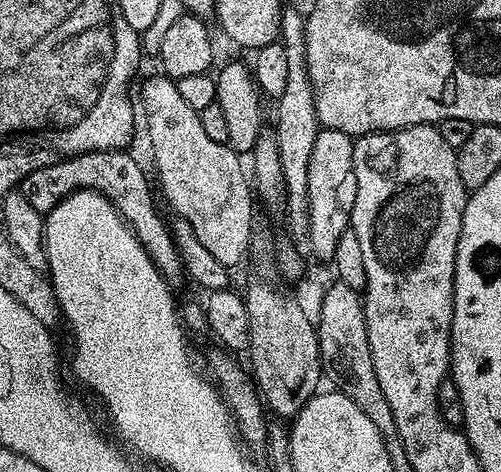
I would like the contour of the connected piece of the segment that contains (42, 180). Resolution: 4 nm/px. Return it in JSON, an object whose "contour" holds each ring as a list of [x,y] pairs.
{"contour":[[[115,148],[101,149],[97,153],[81,154],[69,162],[58,163],[55,166],[45,166],[44,169],[33,171],[28,177],[24,178],[17,187],[17,191],[37,210],[40,214],[52,212],[59,204],[60,200],[66,198],[71,192],[80,190],[90,190],[100,192],[106,200],[111,201],[111,205],[117,209],[123,216],[123,220],[134,230],[136,238],[143,243],[149,258],[157,266],[157,270],[167,279],[167,283],[172,286],[178,286],[182,280],[185,280],[185,265],[183,257],[179,255],[179,247],[175,244],[175,237],[171,235],[171,229],[168,221],[159,217],[159,208],[155,205],[155,196],[151,193],[151,184],[147,181],[147,176],[143,173],[143,168],[130,156],[130,151],[118,150]]]}

